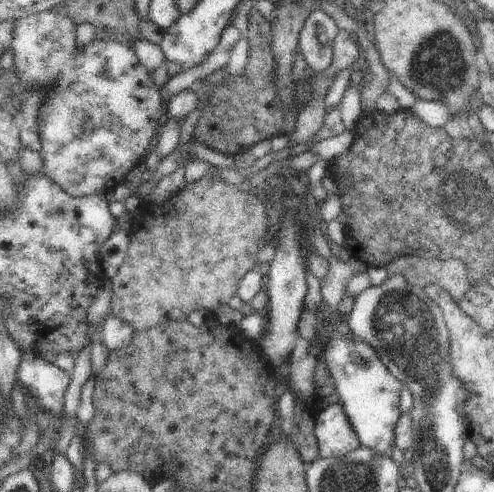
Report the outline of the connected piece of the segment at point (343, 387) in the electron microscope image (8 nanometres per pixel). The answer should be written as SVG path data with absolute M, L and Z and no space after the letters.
M334 335L332 340L323 347L328 358L326 361L327 367L333 374L333 380L336 384L336 394L347 410L347 414L356 427L361 441L364 445L376 449L380 454L390 454L391 446L397 440L396 431L399 422L404 415L402 408L400 408L402 406L404 383L399 378L396 378L396 375L386 366L379 350L376 350L376 347L372 346L368 341L350 337L338 338Z

